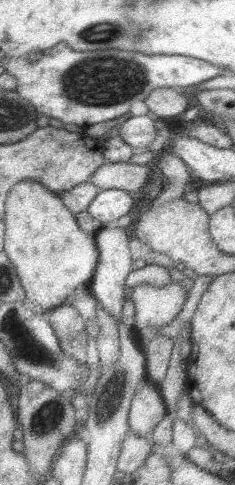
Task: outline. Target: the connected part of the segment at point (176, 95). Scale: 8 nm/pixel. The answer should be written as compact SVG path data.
M158 88L144 98L144 104L158 118L172 118L184 114L188 108L188 96L178 88Z

